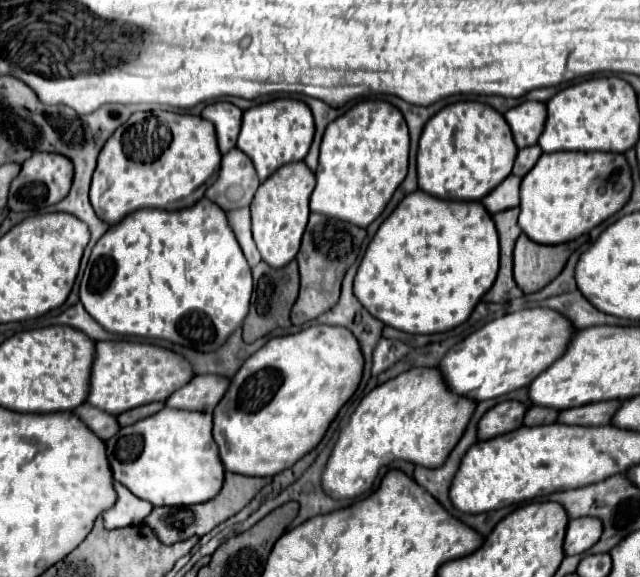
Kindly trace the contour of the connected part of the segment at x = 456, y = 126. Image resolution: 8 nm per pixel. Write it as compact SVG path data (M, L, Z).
M460 101L438 111L424 127L418 145L418 185L422 191L440 199L458 201L478 201L486 197L496 185L500 185L510 173L516 159L518 147L514 145L510 125L506 125L504 115L500 115L490 105L478 101Z

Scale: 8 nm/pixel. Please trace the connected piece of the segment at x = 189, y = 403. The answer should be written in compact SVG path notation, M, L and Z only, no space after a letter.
M196 375L188 385L178 389L166 401L166 405L174 409L212 413L218 401L224 397L228 385L230 379L222 375Z

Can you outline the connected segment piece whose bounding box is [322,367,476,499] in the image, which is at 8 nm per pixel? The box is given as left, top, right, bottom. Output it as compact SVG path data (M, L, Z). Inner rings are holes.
M414 367L378 385L360 401L348 425L342 429L324 469L324 479L322 479L324 491L334 499L360 497L372 489L378 471L390 465L394 459L406 459L424 467L442 465L442 461L446 461L446 457L460 441L462 433L466 431L466 425L474 409L476 409L476 401L462 401L462 397L454 397L454 393L446 393L446 385L442 385L442 373L438 373L438 367Z

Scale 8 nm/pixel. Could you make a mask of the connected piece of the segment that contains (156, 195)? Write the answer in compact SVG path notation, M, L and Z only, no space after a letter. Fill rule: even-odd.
M150 111L150 113L134 113L126 123L122 123L112 137L102 147L102 153L98 155L98 165L92 177L90 187L90 203L96 211L96 215L106 221L108 225L114 225L122 221L132 211L154 207L154 209L186 209L194 205L204 195L204 183L218 171L220 167L220 151L216 143L214 125L210 121L188 115L188 113L172 113L172 111Z

